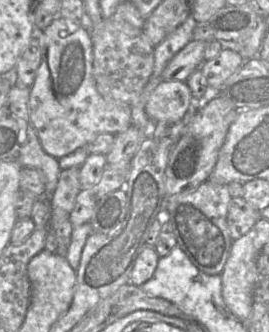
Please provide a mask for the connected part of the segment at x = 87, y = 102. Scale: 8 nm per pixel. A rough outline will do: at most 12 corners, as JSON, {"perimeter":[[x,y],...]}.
{"perimeter":[[56,16],[42,31],[29,116],[59,159],[132,125],[105,99],[90,32]]}

